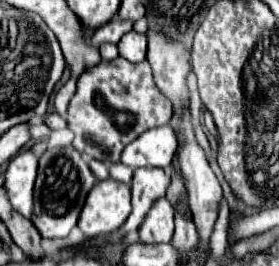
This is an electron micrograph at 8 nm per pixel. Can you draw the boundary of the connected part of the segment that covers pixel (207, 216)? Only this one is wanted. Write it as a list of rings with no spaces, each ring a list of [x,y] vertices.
[[[185,114],[185,144],[179,154],[179,162],[185,178],[189,178],[189,198],[193,206],[193,218],[197,222],[199,238],[209,242],[213,224],[219,214],[221,186],[209,168],[205,152],[199,148],[193,136],[191,114]]]

